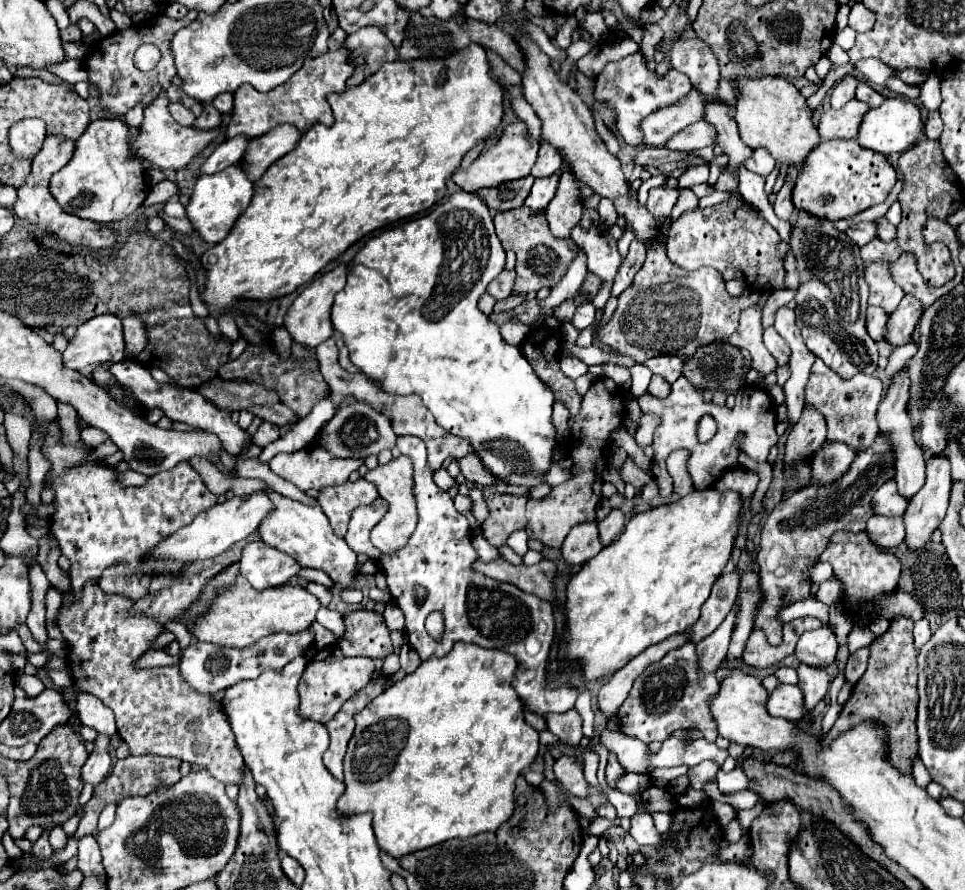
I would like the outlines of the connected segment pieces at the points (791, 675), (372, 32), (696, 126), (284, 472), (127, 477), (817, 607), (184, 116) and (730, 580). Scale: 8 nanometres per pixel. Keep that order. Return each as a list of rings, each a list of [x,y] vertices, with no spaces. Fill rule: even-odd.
[[[778,668],[774,672],[774,676],[782,682],[782,684],[796,684],[798,682],[798,676],[796,676],[796,670],[794,668]]]
[[[366,26],[350,34],[344,46],[352,50],[352,62],[356,66],[348,86],[362,84],[368,76],[378,72],[384,62],[398,58],[398,48],[386,40],[386,34],[378,26]]]
[[[700,120],[700,122],[690,124],[682,132],[674,134],[666,142],[666,148],[670,148],[670,150],[684,150],[684,152],[700,150],[700,148],[706,148],[706,146],[714,146],[716,144],[716,134],[718,132],[716,132],[716,128],[710,122]]]
[[[319,446],[310,450],[302,449],[294,454],[276,454],[268,462],[274,474],[296,484],[302,492],[310,488],[322,490],[326,486],[344,484],[350,472],[358,470],[360,464],[362,460],[334,458]]]
[[[131,469],[118,474],[118,480],[122,486],[141,486],[147,482],[149,477],[135,472]]]
[[[806,598],[806,600],[800,600],[800,602],[794,602],[794,604],[788,604],[786,608],[780,608],[778,610],[778,620],[782,624],[794,620],[794,618],[800,618],[800,616],[814,616],[822,622],[828,622],[828,612],[830,612],[830,606],[822,604],[818,598]]]
[[[170,104],[170,112],[172,112],[172,116],[174,116],[174,120],[178,124],[182,124],[182,126],[192,126],[194,124],[196,116],[186,106],[182,106],[182,104]]]
[[[730,572],[730,574],[722,574],[714,586],[712,586],[712,594],[710,598],[704,602],[702,606],[702,616],[698,618],[698,622],[692,626],[692,642],[696,644],[698,640],[702,640],[704,636],[708,636],[710,632],[714,632],[714,628],[726,618],[736,594],[738,594],[738,584],[740,584],[740,576],[738,572]]]

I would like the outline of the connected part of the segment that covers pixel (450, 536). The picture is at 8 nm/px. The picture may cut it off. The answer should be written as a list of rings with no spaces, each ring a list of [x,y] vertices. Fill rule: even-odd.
[[[400,436],[397,437],[396,446],[401,454],[410,456],[414,466],[414,495],[419,516],[414,534],[402,550],[392,554],[378,552],[370,542],[370,530],[386,514],[388,504],[386,500],[376,498],[372,504],[354,510],[344,538],[356,554],[366,554],[380,564],[388,578],[390,594],[406,616],[408,644],[412,644],[422,660],[434,654],[444,656],[450,652],[454,642],[460,640],[482,648],[506,650],[518,660],[514,688],[526,702],[526,710],[546,714],[574,708],[578,698],[576,688],[568,684],[562,684],[560,688],[548,688],[546,670],[550,664],[550,648],[556,634],[552,604],[522,592],[514,584],[498,582],[482,576],[480,572],[474,572],[472,564],[476,562],[476,550],[468,538],[468,520],[456,512],[450,494],[434,484],[424,442],[416,436]],[[434,610],[442,612],[444,616],[444,632],[438,640],[434,640],[424,628],[426,616]]]

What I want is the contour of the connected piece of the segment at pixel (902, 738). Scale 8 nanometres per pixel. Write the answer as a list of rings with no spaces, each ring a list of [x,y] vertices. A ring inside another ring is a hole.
[[[896,616],[890,622],[890,628],[880,638],[876,638],[876,642],[870,646],[868,668],[866,668],[864,676],[856,682],[836,724],[832,726],[828,736],[822,740],[822,746],[828,746],[842,732],[848,732],[850,728],[854,728],[866,720],[874,720],[874,722],[882,724],[890,736],[888,738],[890,764],[902,774],[912,772],[914,758],[918,758],[918,736],[916,736],[916,706],[918,706],[916,656],[918,656],[918,652],[912,642],[912,628],[914,628],[912,620],[908,620],[904,616]]]

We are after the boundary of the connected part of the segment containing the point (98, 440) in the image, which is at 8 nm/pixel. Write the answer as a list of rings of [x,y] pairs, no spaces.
[[[88,426],[81,430],[82,440],[90,447],[96,448],[109,439],[109,436],[99,428]]]

